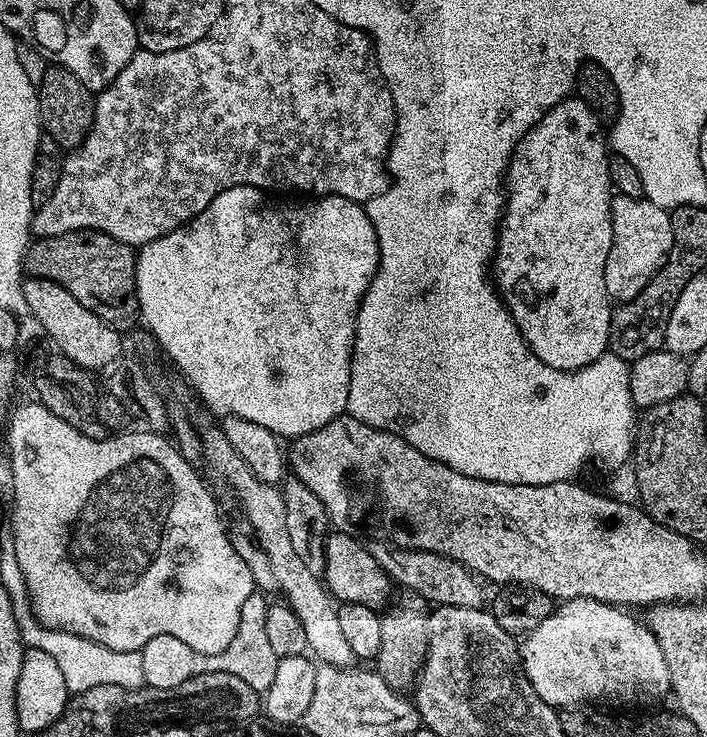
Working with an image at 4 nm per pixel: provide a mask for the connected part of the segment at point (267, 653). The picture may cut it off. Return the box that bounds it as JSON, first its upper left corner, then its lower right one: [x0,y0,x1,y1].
[140,590,280,692]

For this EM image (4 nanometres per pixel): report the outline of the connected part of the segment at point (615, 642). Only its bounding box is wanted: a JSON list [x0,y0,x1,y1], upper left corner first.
[520,596,672,710]

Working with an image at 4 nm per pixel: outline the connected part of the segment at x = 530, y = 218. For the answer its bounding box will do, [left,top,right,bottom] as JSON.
[490,98,614,372]

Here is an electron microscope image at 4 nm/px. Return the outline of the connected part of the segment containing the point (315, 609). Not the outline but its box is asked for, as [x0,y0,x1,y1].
[199,426,357,668]

